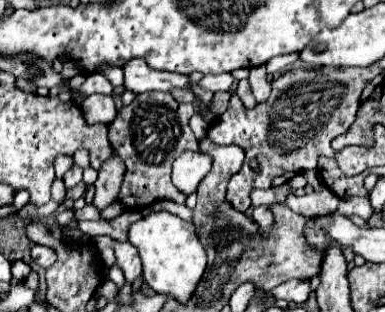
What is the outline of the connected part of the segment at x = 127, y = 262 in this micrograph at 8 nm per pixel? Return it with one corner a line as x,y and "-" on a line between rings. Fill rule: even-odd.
95,237
93,241
95,241
97,245
111,245
111,247
115,249
117,265
123,269
125,279
127,279
129,283
133,283
133,281
141,275
141,259
139,259
137,249
135,249
131,243
119,243
119,241
109,239
109,237

